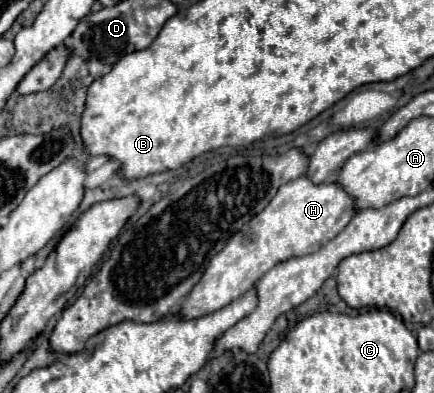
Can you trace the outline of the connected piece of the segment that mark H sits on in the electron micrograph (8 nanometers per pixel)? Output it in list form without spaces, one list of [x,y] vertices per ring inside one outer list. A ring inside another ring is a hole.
[[[302,175],[282,185],[266,209],[252,217],[210,261],[202,279],[196,283],[176,313],[184,319],[194,319],[218,311],[220,307],[244,295],[244,291],[260,281],[276,263],[318,251],[350,223],[354,213],[354,197],[334,181],[316,185],[306,175]]]

